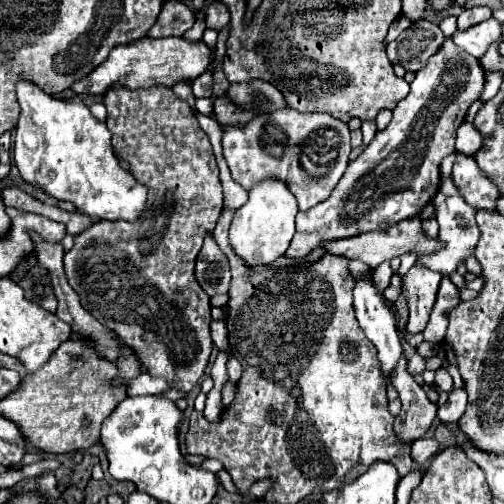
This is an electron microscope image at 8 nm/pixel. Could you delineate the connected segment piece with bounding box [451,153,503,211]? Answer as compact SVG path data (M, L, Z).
M457 153L457 161L453 165L451 179L459 189L459 195L473 207L485 211L497 211L497 199L503 197L499 187L479 169L477 161L471 157L463 157Z

